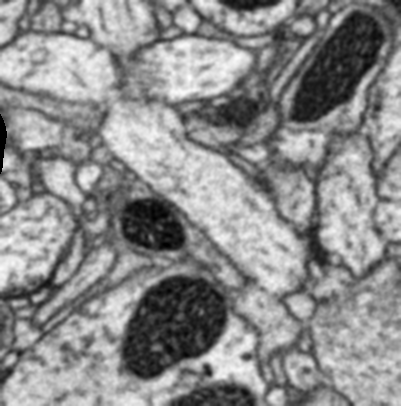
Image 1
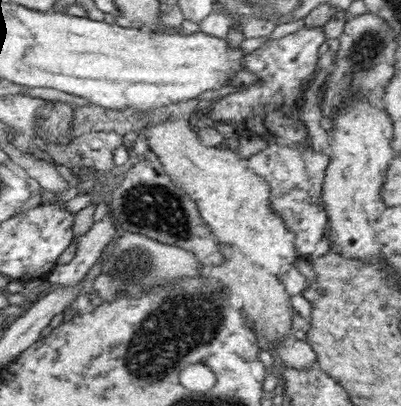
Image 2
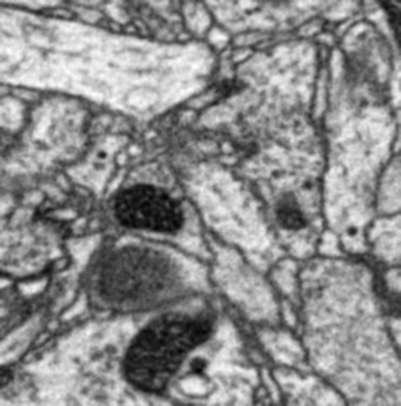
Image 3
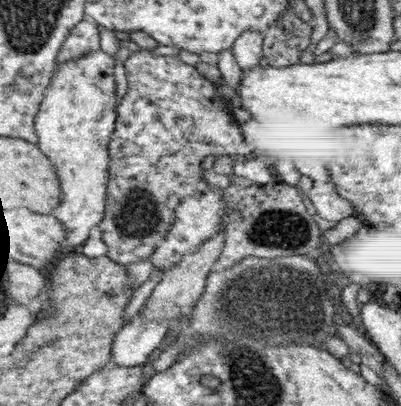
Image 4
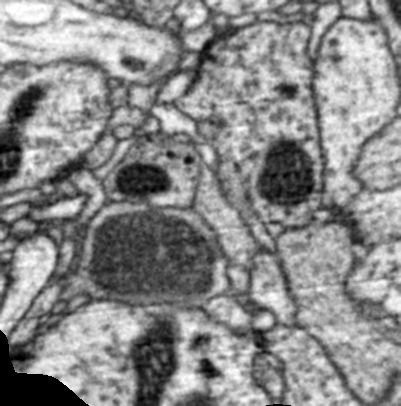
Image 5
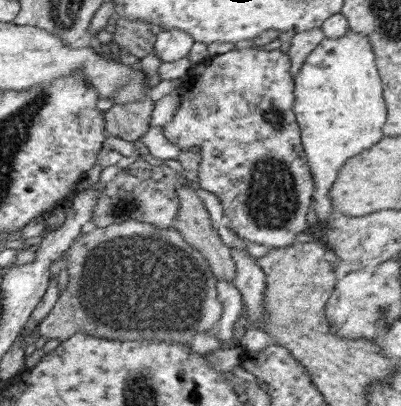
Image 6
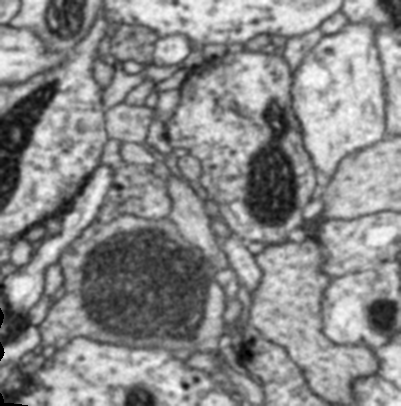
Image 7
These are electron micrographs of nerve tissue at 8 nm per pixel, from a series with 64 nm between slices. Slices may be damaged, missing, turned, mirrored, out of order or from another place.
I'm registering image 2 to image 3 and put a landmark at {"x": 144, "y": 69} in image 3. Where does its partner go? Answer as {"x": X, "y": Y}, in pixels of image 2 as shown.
{"x": 143, "y": 65}

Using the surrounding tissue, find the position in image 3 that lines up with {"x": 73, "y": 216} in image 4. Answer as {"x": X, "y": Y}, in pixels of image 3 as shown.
{"x": 351, "y": 217}

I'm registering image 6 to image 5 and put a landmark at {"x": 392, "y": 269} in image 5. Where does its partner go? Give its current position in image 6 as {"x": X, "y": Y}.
{"x": 380, "y": 291}

